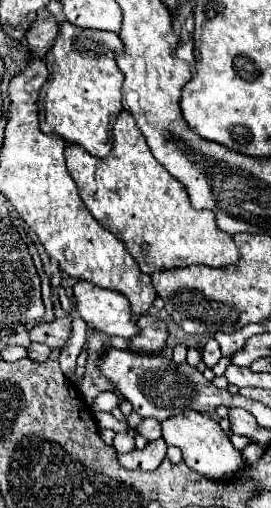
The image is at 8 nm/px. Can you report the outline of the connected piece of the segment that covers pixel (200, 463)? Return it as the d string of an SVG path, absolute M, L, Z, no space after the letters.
M183 411L175 417L169 417L161 423L163 439L167 445L175 445L183 451L183 461L195 469L197 473L211 477L211 479L229 479L239 473L239 469L245 467L245 461L241 459L241 453L231 445L229 437L221 431L219 423L213 421L205 413L197 411Z

